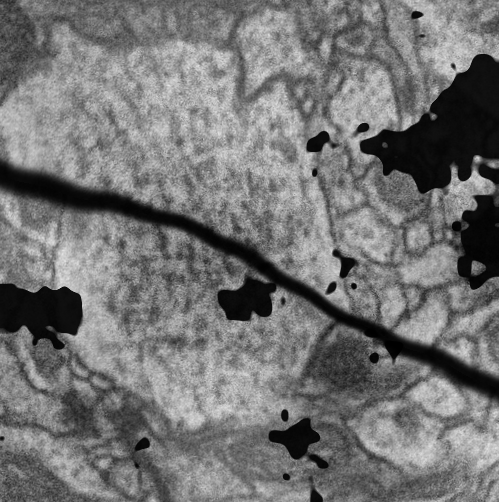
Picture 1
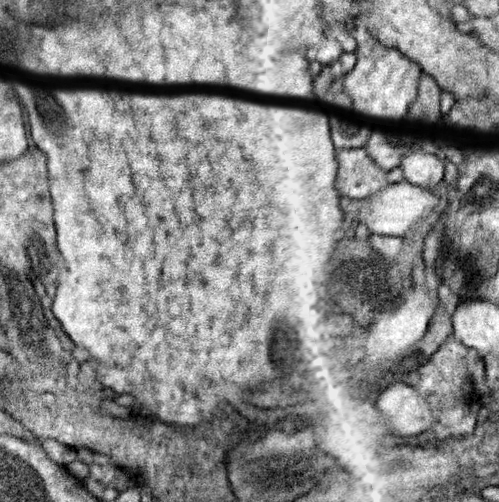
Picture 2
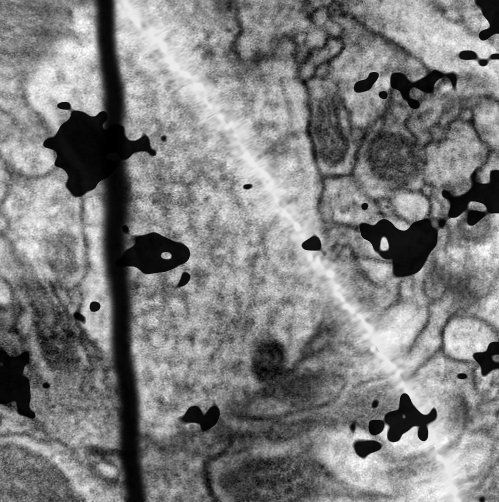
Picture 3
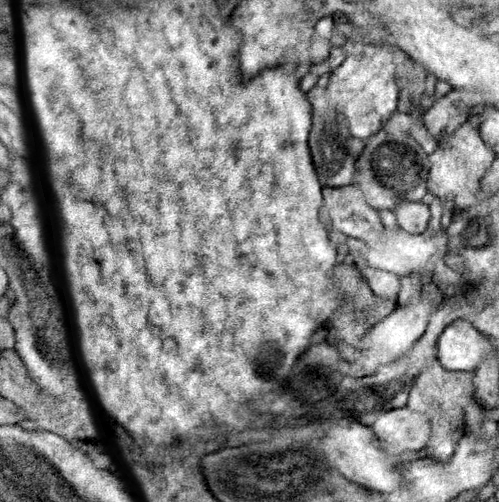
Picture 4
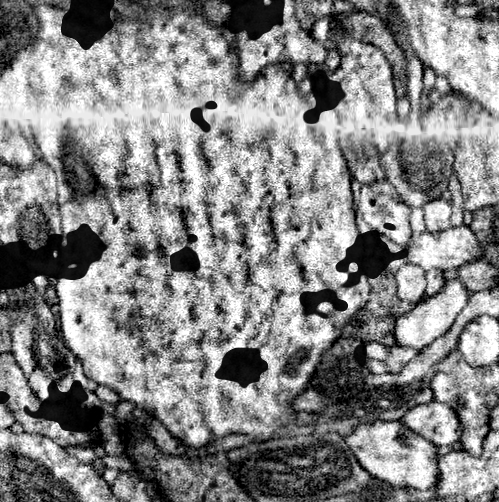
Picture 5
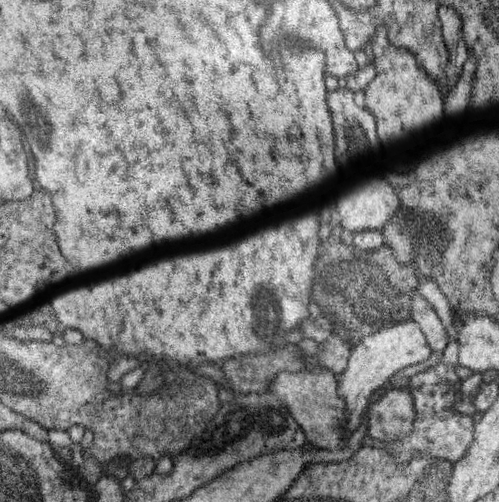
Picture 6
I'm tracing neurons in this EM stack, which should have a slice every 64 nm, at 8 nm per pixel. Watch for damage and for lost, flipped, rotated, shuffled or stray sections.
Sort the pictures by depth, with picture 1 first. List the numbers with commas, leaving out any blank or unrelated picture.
1, 5, 4, 3, 2, 6

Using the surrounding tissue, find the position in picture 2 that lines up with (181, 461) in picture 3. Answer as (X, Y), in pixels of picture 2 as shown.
(202, 450)

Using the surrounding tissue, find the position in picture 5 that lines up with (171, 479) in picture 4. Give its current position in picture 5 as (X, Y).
(206, 472)

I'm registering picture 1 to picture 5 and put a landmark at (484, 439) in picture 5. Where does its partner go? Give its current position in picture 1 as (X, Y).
(485, 412)

